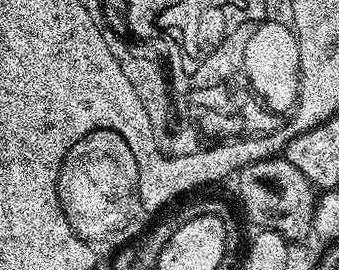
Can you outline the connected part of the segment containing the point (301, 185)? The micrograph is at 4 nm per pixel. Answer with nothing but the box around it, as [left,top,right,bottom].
[237,157,316,237]

